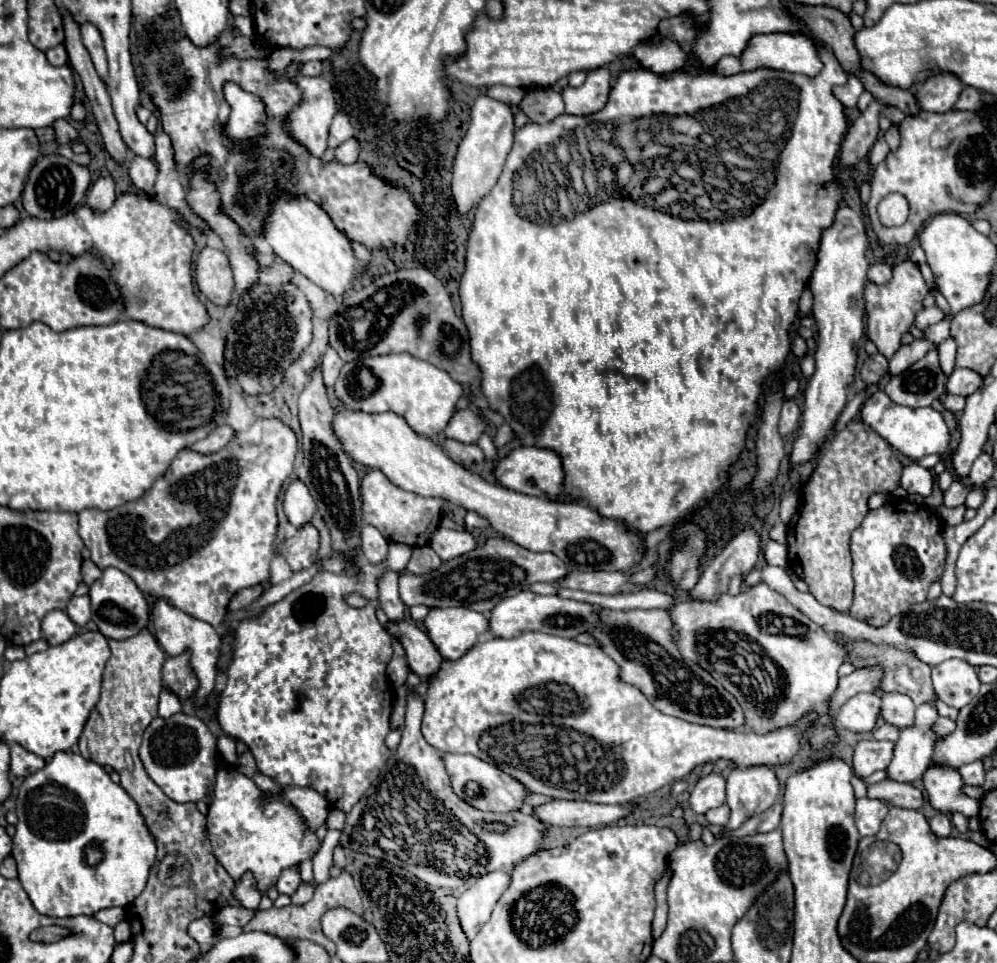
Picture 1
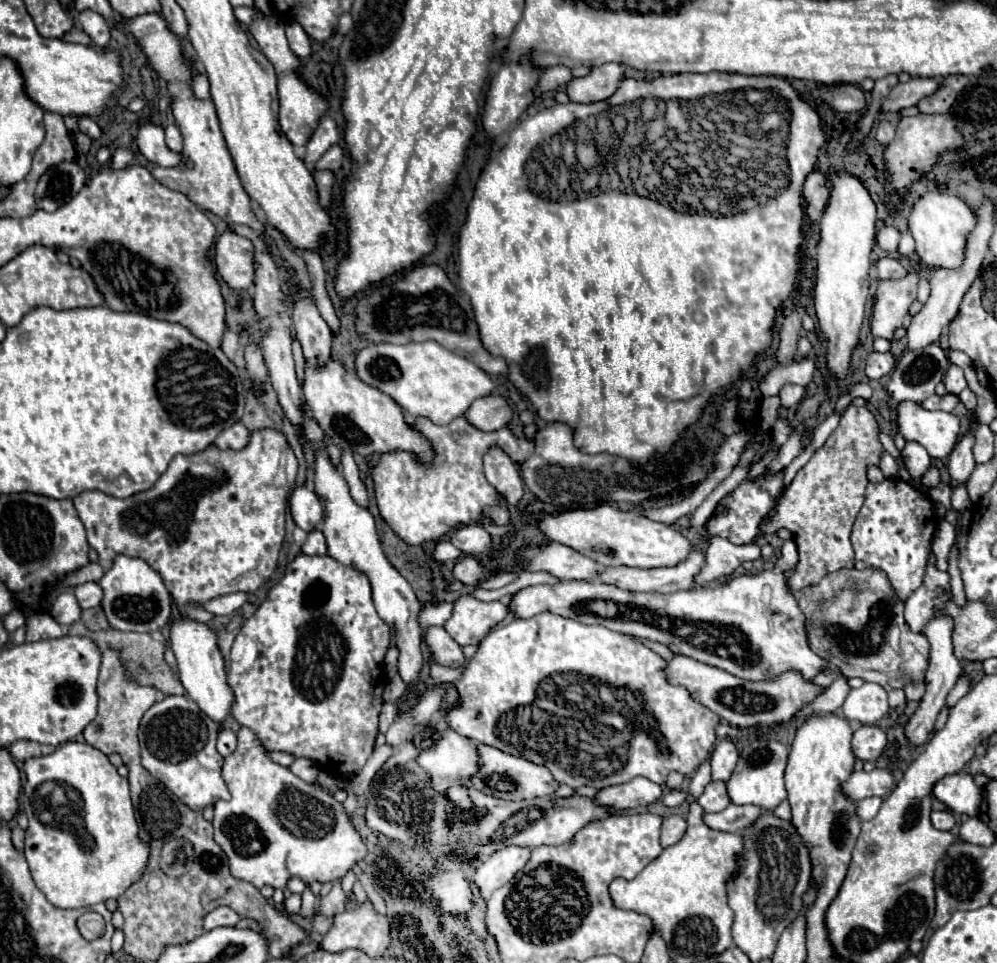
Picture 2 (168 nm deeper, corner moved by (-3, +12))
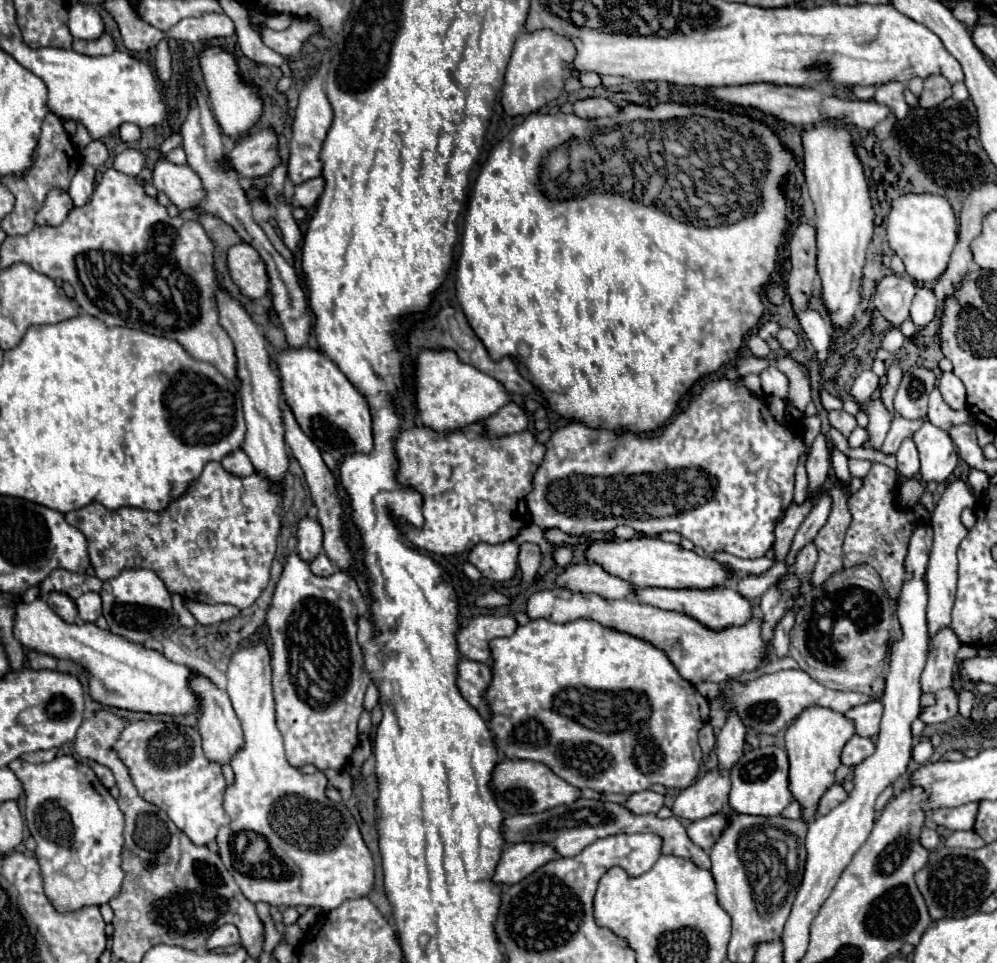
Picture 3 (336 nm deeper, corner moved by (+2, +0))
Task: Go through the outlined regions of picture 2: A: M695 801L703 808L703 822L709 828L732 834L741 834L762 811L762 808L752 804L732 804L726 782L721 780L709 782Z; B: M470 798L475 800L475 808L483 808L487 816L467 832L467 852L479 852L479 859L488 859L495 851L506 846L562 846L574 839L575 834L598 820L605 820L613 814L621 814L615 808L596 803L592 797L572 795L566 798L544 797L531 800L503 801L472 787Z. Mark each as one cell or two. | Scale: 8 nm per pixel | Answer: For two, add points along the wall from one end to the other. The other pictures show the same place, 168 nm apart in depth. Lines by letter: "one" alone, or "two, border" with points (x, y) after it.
A: two, border (731, 804), (729, 803), (721, 811), (704, 813)
B: one

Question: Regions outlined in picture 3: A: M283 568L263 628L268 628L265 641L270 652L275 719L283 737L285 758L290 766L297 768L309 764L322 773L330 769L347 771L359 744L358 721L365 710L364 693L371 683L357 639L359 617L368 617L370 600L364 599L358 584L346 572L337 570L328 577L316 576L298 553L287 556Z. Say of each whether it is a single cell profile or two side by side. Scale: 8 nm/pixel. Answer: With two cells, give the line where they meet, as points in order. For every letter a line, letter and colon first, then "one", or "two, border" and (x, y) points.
A: one

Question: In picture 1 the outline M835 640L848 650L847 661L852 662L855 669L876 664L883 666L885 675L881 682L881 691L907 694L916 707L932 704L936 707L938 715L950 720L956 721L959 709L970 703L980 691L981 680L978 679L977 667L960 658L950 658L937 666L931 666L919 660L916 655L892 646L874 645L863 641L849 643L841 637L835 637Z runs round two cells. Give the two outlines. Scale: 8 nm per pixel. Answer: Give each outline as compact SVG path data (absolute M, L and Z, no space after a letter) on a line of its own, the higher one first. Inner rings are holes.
M835 637L835 640L848 650L847 661L852 662L855 669L875 666L876 664L883 666L885 675L881 682L881 691L907 694L916 707L922 704L932 704L936 707L938 715L956 721L959 709L948 706L948 704L942 702L940 698L936 697L936 691L934 691L933 682L931 680L931 665L924 663L923 660L919 660L916 655L903 652L892 646L874 645L864 643L863 641L859 641L859 643L849 643L849 641L845 641L845 639L841 637Z
M950 658L937 666L931 666L931 680L936 697L957 709L970 703L981 686L977 667L960 658Z

